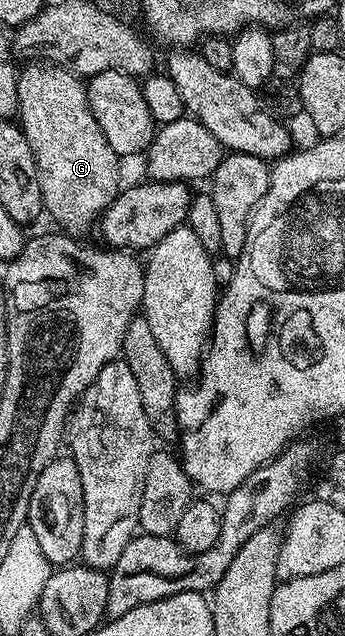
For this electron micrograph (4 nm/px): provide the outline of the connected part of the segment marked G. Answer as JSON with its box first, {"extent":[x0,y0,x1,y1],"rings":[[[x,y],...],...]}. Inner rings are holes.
{"extent":[16,63,120,237],"rings":[[[57,63],[27,64],[18,72],[16,119],[36,161],[42,205],[45,214],[51,215],[63,232],[82,237],[93,223],[95,226],[101,220],[102,211],[118,196],[120,157],[108,145],[108,137],[100,133],[96,117],[92,117],[86,83]]]}

